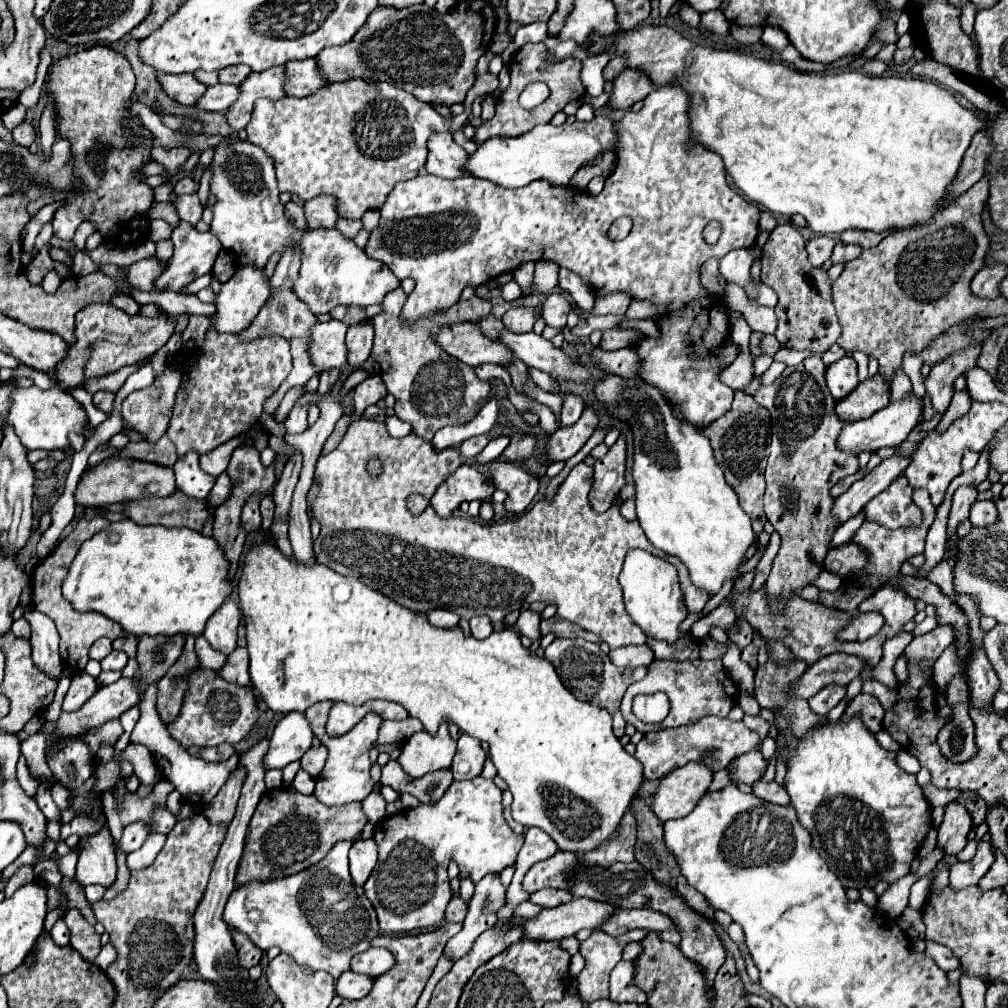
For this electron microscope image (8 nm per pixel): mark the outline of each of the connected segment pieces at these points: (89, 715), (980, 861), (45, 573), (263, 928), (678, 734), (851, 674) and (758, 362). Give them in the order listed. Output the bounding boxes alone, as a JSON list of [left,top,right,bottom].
[[42,677,140,735],[950,839,994,891],[32,517,122,671],[224,841,380,979],[634,717,760,779],[796,653,864,699],[752,355,774,377]]

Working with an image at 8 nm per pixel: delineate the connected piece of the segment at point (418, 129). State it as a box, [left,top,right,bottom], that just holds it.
[246,79,468,219]

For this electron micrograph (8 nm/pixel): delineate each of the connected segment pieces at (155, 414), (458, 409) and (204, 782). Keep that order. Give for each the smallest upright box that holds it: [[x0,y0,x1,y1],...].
[[122,367,182,443],[372,289,490,441],[130,683,238,807]]

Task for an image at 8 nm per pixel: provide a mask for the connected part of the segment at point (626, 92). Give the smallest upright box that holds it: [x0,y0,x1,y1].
[610,69,656,109]

